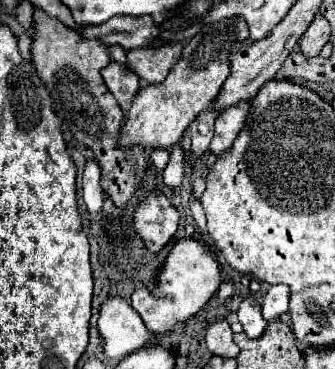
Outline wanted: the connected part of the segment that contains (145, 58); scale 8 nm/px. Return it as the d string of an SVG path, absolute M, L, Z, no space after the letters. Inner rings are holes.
M164 43L146 49L130 49L126 53L128 67L146 83L160 83L180 59L182 43Z

